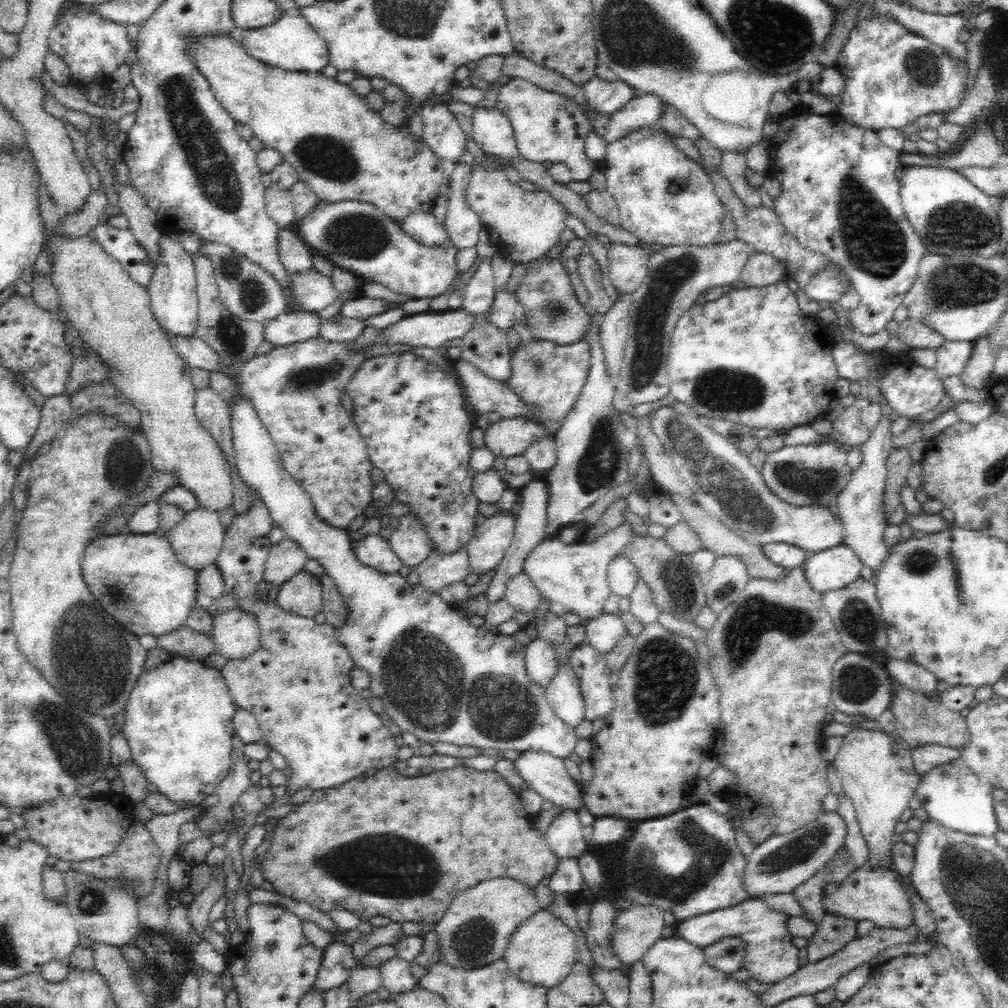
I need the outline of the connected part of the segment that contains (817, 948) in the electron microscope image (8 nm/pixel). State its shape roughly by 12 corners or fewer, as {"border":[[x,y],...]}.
{"border":[[827,913],[805,947],[808,963],[842,950],[857,921]]}

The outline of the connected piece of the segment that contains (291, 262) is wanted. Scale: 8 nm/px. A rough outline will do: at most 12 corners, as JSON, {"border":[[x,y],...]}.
{"border":[[279,227],[277,247],[288,274],[314,269],[312,251],[290,228]]}

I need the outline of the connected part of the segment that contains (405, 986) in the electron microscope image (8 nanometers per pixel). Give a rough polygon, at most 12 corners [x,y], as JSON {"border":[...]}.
{"border":[[394,957],[378,966],[382,984],[400,994],[418,988],[410,963]]}

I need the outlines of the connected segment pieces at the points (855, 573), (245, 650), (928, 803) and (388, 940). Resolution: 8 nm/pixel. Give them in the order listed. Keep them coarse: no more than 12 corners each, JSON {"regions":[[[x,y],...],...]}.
{"regions":[[[846,544],[809,553],[804,574],[818,593],[860,578]],[[239,609],[212,619],[215,650],[243,659],[260,648],[258,625]],[[959,756],[913,798],[932,821],[973,836],[1000,828],[993,786]],[[401,923],[373,926],[352,947],[356,962],[378,946],[394,945]]]}

